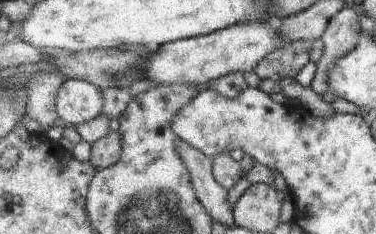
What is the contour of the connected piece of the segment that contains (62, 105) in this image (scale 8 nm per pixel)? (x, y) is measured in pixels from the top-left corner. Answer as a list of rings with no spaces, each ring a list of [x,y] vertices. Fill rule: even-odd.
[[[67,78],[56,101],[61,124],[74,128],[102,116],[105,106],[104,92],[83,79]]]

